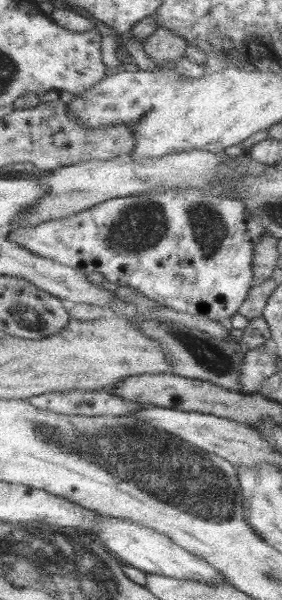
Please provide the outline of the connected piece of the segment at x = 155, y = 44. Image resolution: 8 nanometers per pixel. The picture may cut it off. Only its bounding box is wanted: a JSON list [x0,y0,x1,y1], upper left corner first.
[146,27,189,66]

